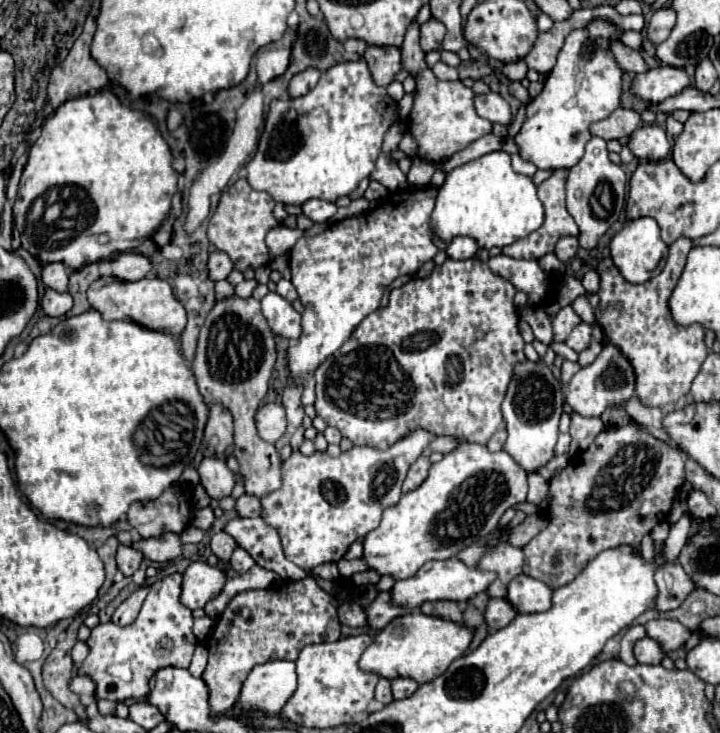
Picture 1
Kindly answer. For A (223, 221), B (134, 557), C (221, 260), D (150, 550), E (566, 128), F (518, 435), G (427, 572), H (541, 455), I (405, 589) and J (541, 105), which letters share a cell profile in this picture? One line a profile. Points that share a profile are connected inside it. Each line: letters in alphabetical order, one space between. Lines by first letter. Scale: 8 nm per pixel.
A
B
C
D
E J
F H
G I

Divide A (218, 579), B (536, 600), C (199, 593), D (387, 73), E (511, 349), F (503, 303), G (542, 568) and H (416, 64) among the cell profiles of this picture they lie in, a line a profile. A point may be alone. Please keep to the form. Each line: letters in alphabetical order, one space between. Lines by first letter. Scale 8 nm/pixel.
A C
B
D
E F
G
H

